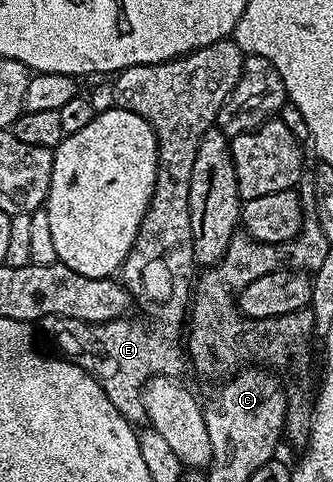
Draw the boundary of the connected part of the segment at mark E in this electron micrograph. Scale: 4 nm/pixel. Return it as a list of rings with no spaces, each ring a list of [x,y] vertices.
[[[228,37],[218,39],[208,47],[198,47],[190,55],[171,59],[168,63],[127,67],[118,72],[113,79],[115,106],[137,113],[137,117],[145,120],[153,129],[159,150],[159,168],[151,190],[151,200],[139,226],[139,236],[135,238],[135,244],[121,268],[121,282],[127,288],[128,295],[137,307],[139,303],[140,309],[151,320],[146,327],[143,323],[130,323],[130,318],[127,317],[114,319],[111,323],[86,323],[50,315],[41,321],[41,327],[45,334],[55,338],[55,343],[59,346],[58,354],[89,372],[101,385],[101,389],[105,389],[105,397],[113,401],[113,409],[117,409],[117,413],[121,413],[121,417],[125,417],[133,425],[148,422],[143,400],[144,385],[159,375],[179,377],[183,371],[183,363],[185,367],[185,351],[180,343],[179,326],[182,323],[184,326],[189,315],[189,304],[193,299],[193,276],[197,271],[195,238],[191,232],[189,217],[189,177],[193,177],[193,161],[197,161],[197,149],[205,133],[216,126],[220,118],[219,110],[222,107],[224,109],[230,100],[232,89],[241,77],[244,58],[244,53],[236,45],[234,38]]]

